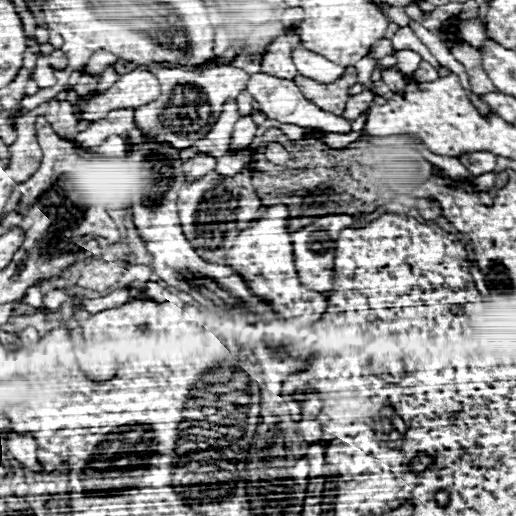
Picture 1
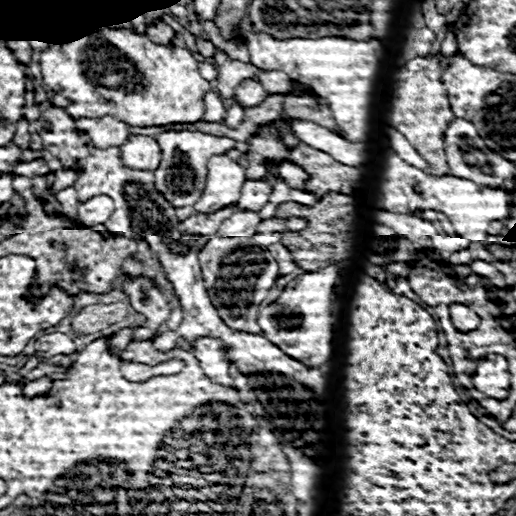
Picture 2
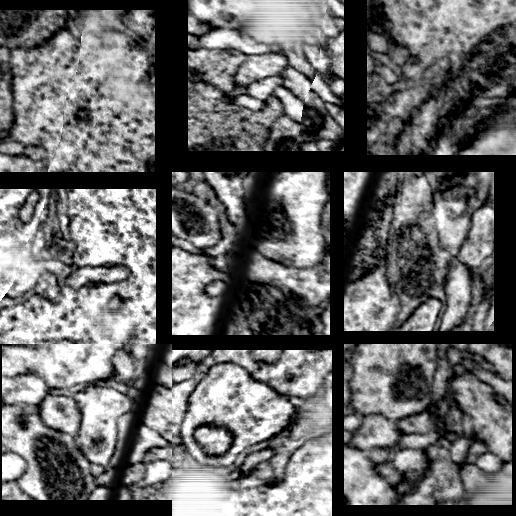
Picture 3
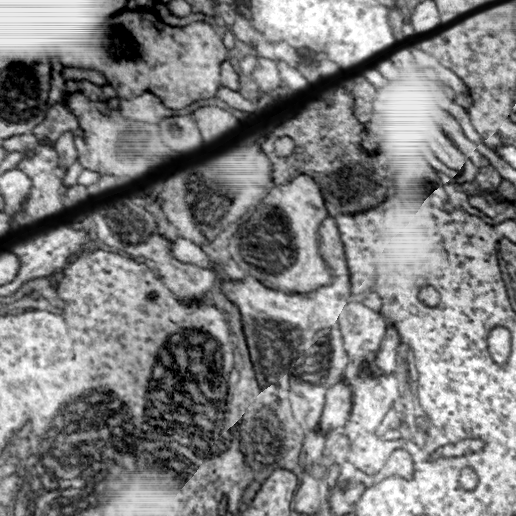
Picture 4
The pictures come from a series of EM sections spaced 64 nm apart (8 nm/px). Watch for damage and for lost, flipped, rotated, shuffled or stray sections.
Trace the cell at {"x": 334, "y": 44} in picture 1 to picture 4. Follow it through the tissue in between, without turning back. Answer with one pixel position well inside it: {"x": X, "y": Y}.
{"x": 348, "y": 26}

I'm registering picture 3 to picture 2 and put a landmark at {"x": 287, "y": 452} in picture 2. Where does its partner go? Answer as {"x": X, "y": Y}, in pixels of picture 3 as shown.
{"x": 427, "y": 182}

